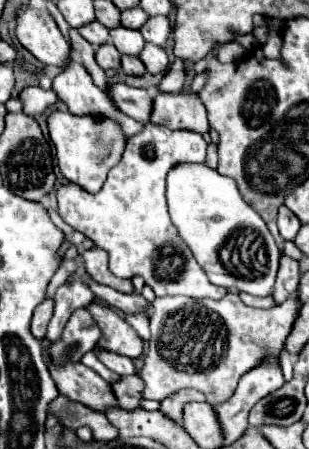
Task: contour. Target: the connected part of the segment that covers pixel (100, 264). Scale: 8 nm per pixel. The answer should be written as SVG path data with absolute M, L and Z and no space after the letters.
M91 248L91 250L85 250L83 252L83 264L85 264L85 270L87 274L97 282L97 284L103 284L103 286L111 286L119 292L133 292L133 284L131 280L119 280L115 278L109 268L107 268L107 252L105 250L99 250L99 248Z

